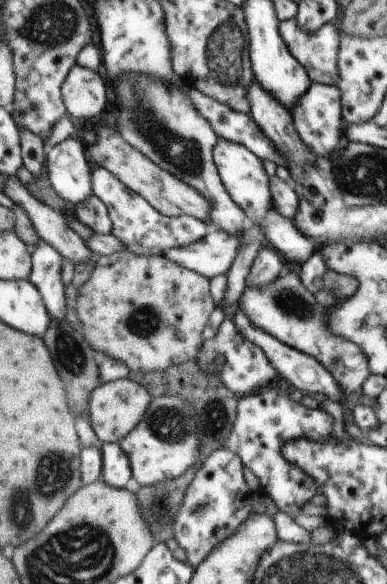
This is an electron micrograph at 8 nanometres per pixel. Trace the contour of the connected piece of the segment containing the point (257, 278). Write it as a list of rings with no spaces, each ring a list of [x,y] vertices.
[[[265,243],[254,258],[246,287],[262,287],[277,279],[283,267],[281,255],[276,248]]]

